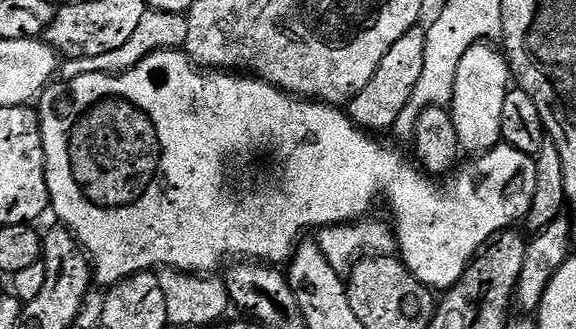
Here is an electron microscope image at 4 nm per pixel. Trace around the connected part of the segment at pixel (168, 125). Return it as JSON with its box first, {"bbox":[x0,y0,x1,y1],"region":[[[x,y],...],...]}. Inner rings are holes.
{"bbox":[39,48,535,292],"region":[[[181,48],[157,50],[154,54],[148,54],[139,65],[119,74],[81,72],[78,75],[78,78],[70,84],[69,95],[61,107],[53,106],[53,98],[49,92],[42,93],[39,98],[41,139],[45,149],[45,175],[51,210],[52,213],[57,213],[56,221],[76,234],[77,241],[84,246],[86,254],[91,259],[96,281],[102,282],[102,287],[105,288],[115,285],[116,282],[122,282],[133,274],[153,272],[158,268],[208,275],[210,272],[220,271],[226,265],[225,258],[256,260],[266,264],[288,263],[293,257],[297,243],[302,241],[304,234],[301,233],[304,230],[316,232],[322,226],[352,223],[368,215],[372,211],[369,209],[372,208],[373,201],[381,193],[385,193],[389,197],[389,206],[393,209],[391,222],[395,227],[400,259],[423,285],[434,291],[444,292],[450,290],[460,280],[471,259],[475,258],[493,237],[525,218],[535,194],[534,157],[519,152],[513,146],[498,144],[488,154],[466,159],[467,162],[465,164],[463,162],[456,171],[457,179],[447,183],[446,186],[440,186],[441,182],[436,177],[427,174],[412,161],[405,162],[403,155],[396,154],[391,147],[384,146],[381,142],[376,142],[373,139],[376,137],[372,133],[354,126],[344,109],[333,104],[306,100],[300,96],[290,96],[278,86],[262,82],[256,76],[242,76],[237,72],[206,72]]]}

